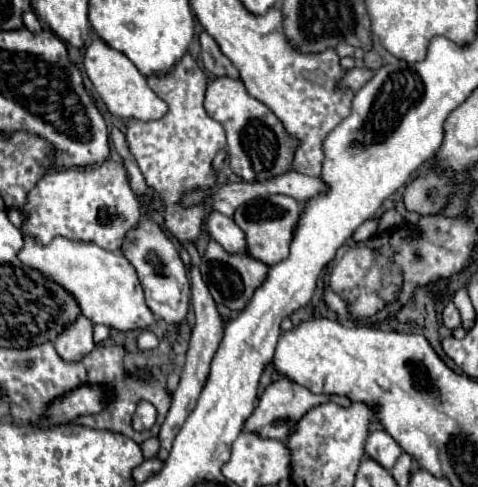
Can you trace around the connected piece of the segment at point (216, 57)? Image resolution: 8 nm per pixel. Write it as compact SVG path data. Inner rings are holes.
M201 32L199 42L201 42L201 60L203 60L207 72L211 72L217 78L219 76L229 76L229 78L239 80L239 72L235 70L235 66L231 66L231 62L219 50L217 42L207 32Z

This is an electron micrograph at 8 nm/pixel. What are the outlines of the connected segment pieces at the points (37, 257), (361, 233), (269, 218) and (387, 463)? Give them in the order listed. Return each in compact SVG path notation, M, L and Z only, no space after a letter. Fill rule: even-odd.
M23 236L23 240L25 244L19 252L19 260L65 288L77 300L81 314L91 318L93 324L105 324L115 330L135 330L147 328L155 322L143 300L135 268L127 262L127 258L123 258L121 252L109 252L93 242L75 242L63 236L53 238L45 246L33 236Z
M366 220L353 234L353 239L356 242L367 241L372 238L378 229L379 222L375 220Z
M271 194L249 200L247 204L239 206L233 214L235 224L245 232L247 254L269 266L287 258L287 246L291 242L291 226L295 226L295 218L299 218L299 202L283 194Z
M375 430L369 434L367 444L365 444L365 454L379 462L385 470L391 470L401 456L401 446L391 438L389 432L385 430Z

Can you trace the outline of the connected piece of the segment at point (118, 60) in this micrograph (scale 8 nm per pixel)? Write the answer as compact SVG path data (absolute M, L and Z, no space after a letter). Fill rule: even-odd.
M95 38L87 50L85 50L85 70L89 80L93 82L99 98L105 102L107 110L117 116L119 120L127 122L131 118L141 120L141 122L149 122L149 120L159 120L167 114L169 106L147 86L145 76L141 76L141 72L135 68L135 64L121 52L109 48L103 40Z

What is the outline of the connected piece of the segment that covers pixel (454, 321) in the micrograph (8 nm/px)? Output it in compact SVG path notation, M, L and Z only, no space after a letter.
M447 302L445 310L443 310L443 324L445 324L449 330L455 330L457 326L461 326L459 310L453 306L453 302Z

